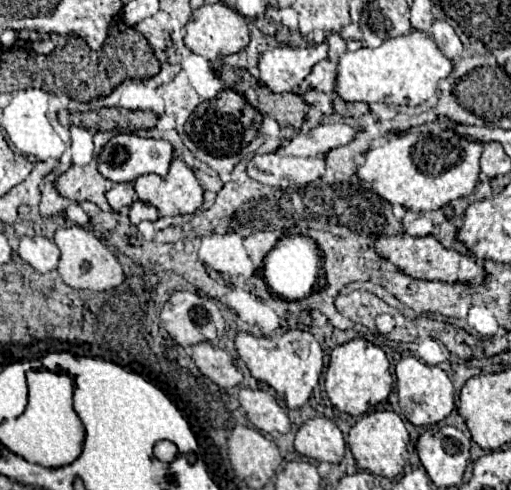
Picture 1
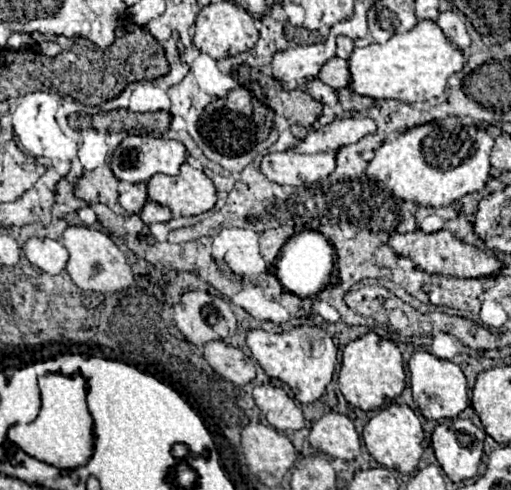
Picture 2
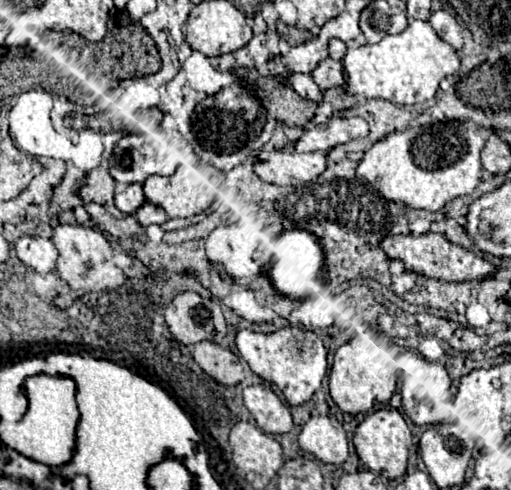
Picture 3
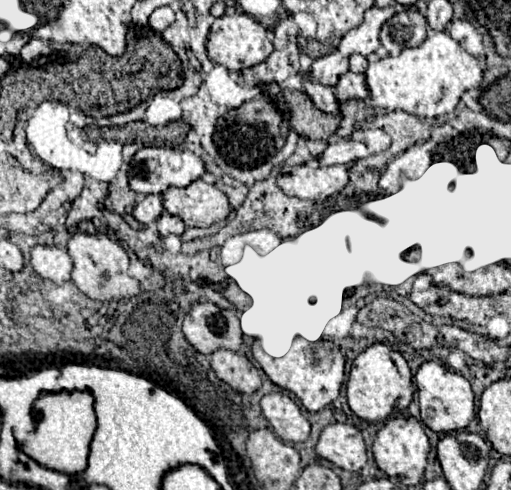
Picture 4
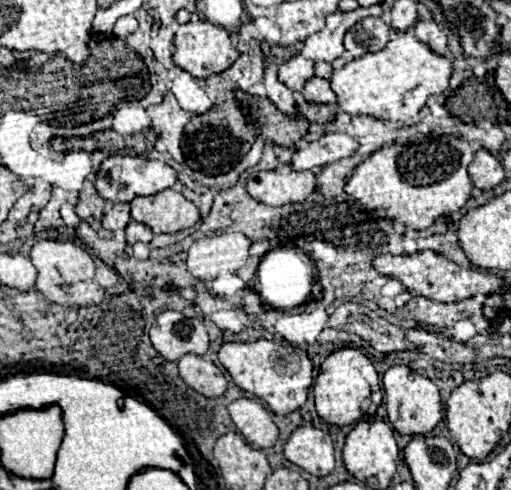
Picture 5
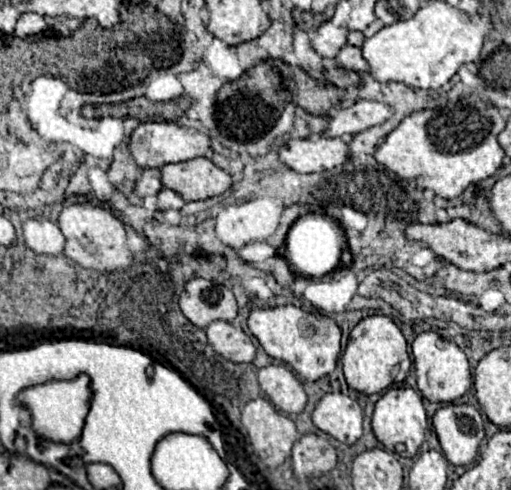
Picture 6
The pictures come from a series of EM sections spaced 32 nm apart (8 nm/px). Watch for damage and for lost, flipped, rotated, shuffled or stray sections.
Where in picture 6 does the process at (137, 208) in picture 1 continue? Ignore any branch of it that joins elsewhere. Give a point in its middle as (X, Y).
(168, 200)

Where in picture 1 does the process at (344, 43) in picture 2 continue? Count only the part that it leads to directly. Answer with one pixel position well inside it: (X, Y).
(338, 46)

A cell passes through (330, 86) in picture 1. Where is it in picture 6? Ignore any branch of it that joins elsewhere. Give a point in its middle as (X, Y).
(352, 57)

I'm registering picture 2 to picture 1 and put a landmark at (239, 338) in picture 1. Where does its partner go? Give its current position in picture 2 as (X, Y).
(251, 337)

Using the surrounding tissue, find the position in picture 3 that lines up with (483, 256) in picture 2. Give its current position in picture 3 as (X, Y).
(469, 259)

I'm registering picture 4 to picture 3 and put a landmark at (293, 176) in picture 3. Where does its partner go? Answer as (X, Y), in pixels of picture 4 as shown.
(314, 190)

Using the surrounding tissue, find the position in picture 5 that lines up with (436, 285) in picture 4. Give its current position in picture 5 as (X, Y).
(402, 290)

